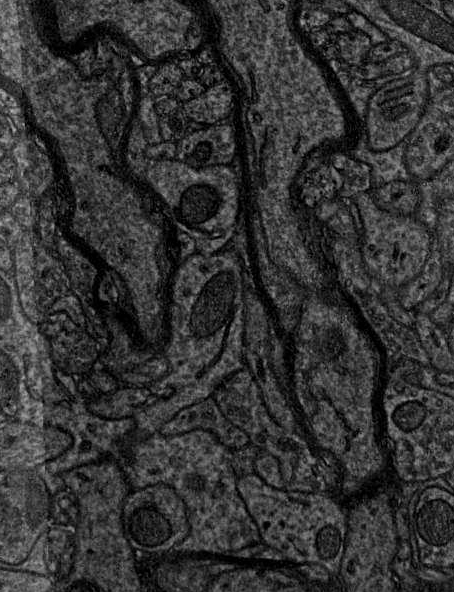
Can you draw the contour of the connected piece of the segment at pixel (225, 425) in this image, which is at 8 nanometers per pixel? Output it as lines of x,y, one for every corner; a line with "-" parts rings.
210,396
196,404
180,410
176,416
165,423
160,433
164,436
174,436
202,429
213,433
220,443
231,450
238,450
250,444
250,438
246,432
233,425
221,412
213,396

